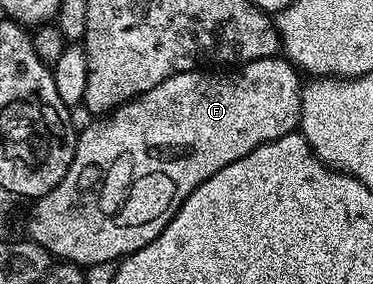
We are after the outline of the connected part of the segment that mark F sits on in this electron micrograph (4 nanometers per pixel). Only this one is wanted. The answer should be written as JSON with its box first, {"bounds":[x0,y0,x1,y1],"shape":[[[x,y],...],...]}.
{"bounds":[27,56,302,268],"shape":[[[284,56],[254,60],[247,62],[242,67],[228,68],[223,72],[209,72],[207,69],[201,68],[170,76],[166,80],[162,80],[162,84],[158,84],[158,88],[150,88],[150,92],[131,98],[111,114],[97,117],[87,128],[79,131],[74,148],[74,160],[70,160],[70,168],[66,168],[66,176],[62,176],[62,180],[58,180],[58,184],[54,188],[50,188],[50,192],[46,192],[41,198],[35,199],[31,203],[32,211],[28,214],[27,237],[40,244],[42,248],[48,249],[53,259],[77,262],[79,266],[85,268],[103,262],[123,260],[129,254],[138,252],[138,248],[146,248],[146,244],[153,242],[162,232],[162,228],[166,228],[166,224],[170,224],[170,220],[178,212],[178,208],[184,203],[186,196],[190,196],[190,192],[194,192],[194,188],[198,188],[198,184],[210,180],[210,176],[214,176],[214,172],[218,172],[221,168],[226,168],[226,164],[234,164],[234,160],[242,160],[242,156],[254,152],[254,148],[258,148],[270,140],[278,140],[278,136],[291,134],[299,127],[300,92],[302,89],[302,81],[300,82],[299,77],[301,78],[301,75],[298,73],[297,67],[293,66]]]}

